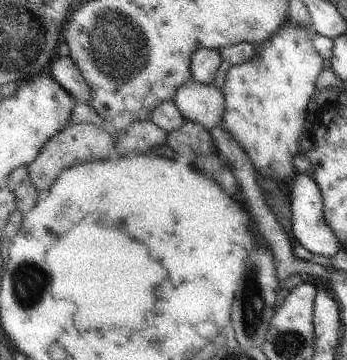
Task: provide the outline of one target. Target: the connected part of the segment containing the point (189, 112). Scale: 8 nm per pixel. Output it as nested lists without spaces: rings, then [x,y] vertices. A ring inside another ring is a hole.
[[[191,81],[180,90],[174,103],[181,109],[186,120],[198,122],[209,132],[225,123],[228,102],[224,89],[214,84],[206,85]]]

